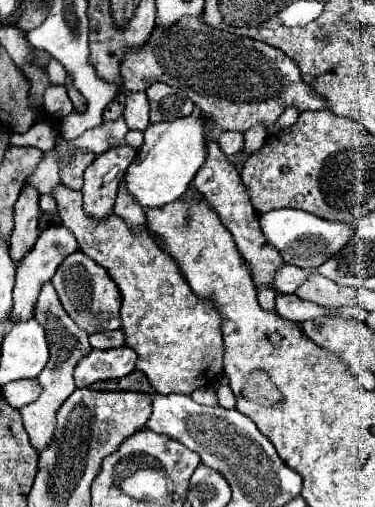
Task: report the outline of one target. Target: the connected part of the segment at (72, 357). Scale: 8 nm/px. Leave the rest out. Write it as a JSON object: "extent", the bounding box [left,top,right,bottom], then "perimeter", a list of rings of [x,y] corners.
{"extent":[20,283,92,451],"perimeter":[[[44,283],[38,295],[38,301],[34,305],[34,319],[44,327],[46,331],[46,339],[48,339],[48,347],[50,347],[50,361],[46,363],[46,367],[40,371],[40,375],[36,377],[36,381],[40,383],[42,391],[40,397],[34,403],[28,403],[24,407],[20,407],[20,415],[24,421],[24,429],[30,435],[30,441],[34,445],[34,449],[42,451],[44,447],[48,447],[54,429],[56,429],[56,411],[60,409],[60,405],[70,397],[70,393],[76,389],[74,385],[74,367],[76,363],[88,355],[92,351],[90,343],[88,343],[88,335],[86,331],[82,331],[80,327],[76,327],[76,323],[68,317],[68,313],[64,311],[64,307],[60,305],[60,299],[52,287],[52,283]]]}

